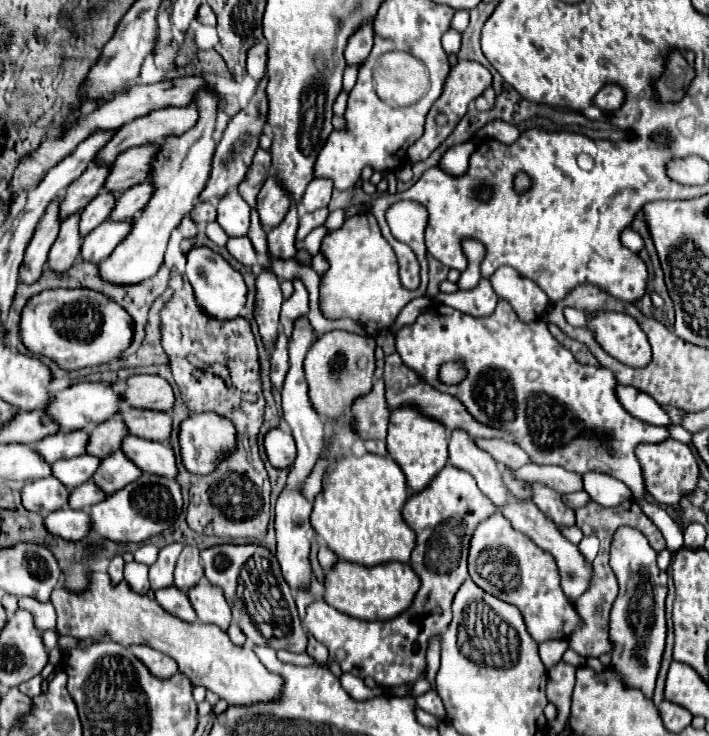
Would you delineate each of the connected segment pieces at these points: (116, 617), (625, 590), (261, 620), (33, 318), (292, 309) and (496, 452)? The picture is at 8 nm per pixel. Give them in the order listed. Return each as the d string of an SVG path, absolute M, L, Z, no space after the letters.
M92 573L92 583L86 593L74 595L64 591L62 585L58 585L52 591L52 605L58 613L58 633L60 635L70 635L76 639L92 639L92 641L114 641L120 643L122 647L132 647L132 645L148 645L152 649L162 651L164 655L170 655L176 663L182 675L186 675L192 685L204 685L206 689L214 691L218 697L226 699L228 705L244 705L244 703L254 703L254 701L264 701L264 699L274 699L280 693L282 679L274 673L270 673L258 659L258 655L252 651L252 647L238 647L230 641L230 637L220 631L216 625L204 625L204 623L184 623L182 619L170 615L164 611L156 601L150 601L146 595L136 595L126 587L122 581L118 587L110 585L110 577L106 573Z
M620 527L616 531L610 551L610 567L614 569L620 583L618 599L610 611L610 667L618 671L626 689L638 689L646 699L652 699L666 639L664 599L668 591L668 577L664 571L658 571L656 551L650 547L648 539L632 527Z
M216 545L202 553L204 575L212 585L222 587L224 597L234 613L234 623L254 645L286 649L292 653L306 651L306 633L300 625L292 591L280 575L276 557L264 545Z
M50 289L34 295L22 309L20 339L28 351L52 359L60 369L74 371L116 359L132 341L130 315L90 289Z
M294 281L294 295L282 303L282 313L280 313L280 323L288 339L292 337L294 321L298 317L304 317L306 313L308 313L308 291L300 281Z
M474 439L474 443L482 451L490 453L500 465L510 469L520 469L528 463L528 455L524 455L524 451L520 451L520 447L516 447L510 439Z

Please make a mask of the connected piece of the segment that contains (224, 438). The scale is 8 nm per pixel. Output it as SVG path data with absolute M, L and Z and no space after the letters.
M192 413L188 419L180 423L178 431L178 441L180 441L180 457L184 467L190 473L200 473L206 475L216 467L216 463L234 447L234 435L236 429L220 415L216 413Z

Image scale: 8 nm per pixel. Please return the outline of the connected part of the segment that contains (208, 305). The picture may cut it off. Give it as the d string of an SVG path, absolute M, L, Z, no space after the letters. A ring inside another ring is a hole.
M194 247L188 251L186 259L188 259L186 279L190 281L190 285L194 289L196 303L204 311L208 311L208 315L214 319L226 321L226 319L238 317L238 313L242 311L242 307L246 303L246 285L244 285L240 271L236 271L222 255L214 253L210 247Z

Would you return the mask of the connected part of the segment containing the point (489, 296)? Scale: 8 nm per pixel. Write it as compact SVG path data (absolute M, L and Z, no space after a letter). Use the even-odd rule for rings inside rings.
M480 279L478 287L470 291L456 291L450 295L444 295L444 303L448 307L454 307L462 313L474 315L474 317L486 317L494 311L498 303L498 295L494 293L488 279Z

